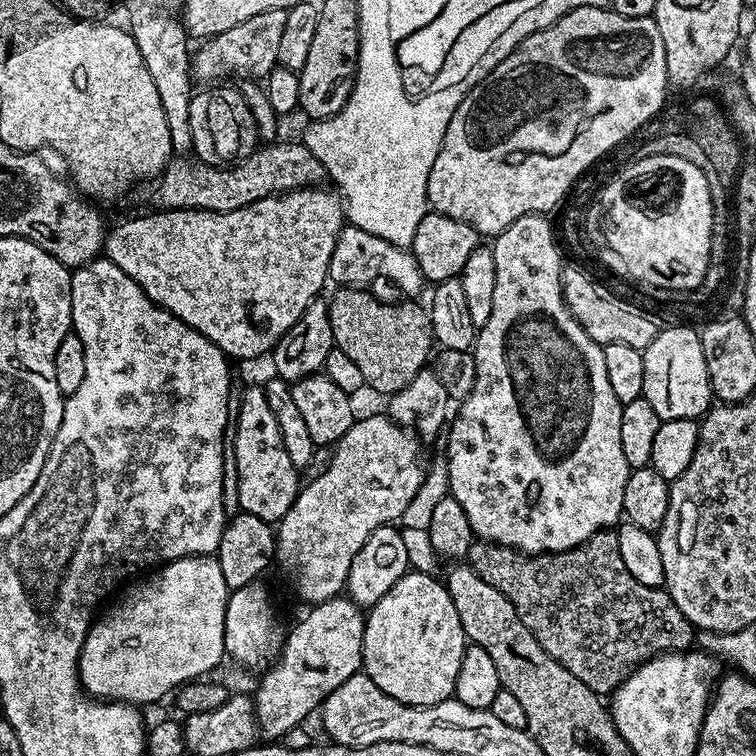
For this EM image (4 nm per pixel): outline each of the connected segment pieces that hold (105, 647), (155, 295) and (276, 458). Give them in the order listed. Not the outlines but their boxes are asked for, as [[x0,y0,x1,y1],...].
[[80,555,230,706],[102,186,346,361],[230,387,302,522]]

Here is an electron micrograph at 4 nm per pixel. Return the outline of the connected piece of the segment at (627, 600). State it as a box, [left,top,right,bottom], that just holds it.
[466,530,693,694]

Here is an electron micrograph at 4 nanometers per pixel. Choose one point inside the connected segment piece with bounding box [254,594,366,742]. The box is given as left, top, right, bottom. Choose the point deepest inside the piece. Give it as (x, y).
(326, 646)

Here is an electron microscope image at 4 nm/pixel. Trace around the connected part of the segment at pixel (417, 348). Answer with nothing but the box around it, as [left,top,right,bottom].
[328,287,435,396]

